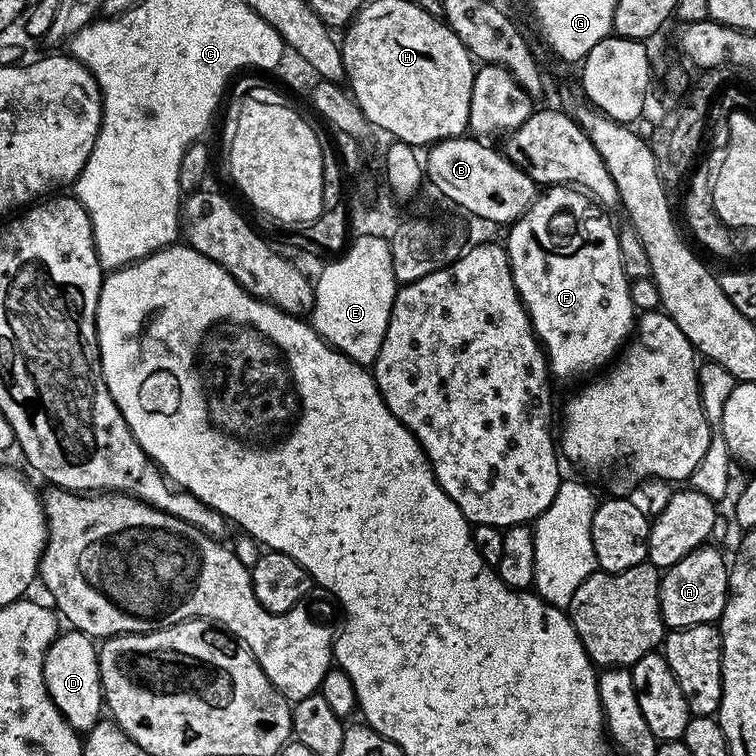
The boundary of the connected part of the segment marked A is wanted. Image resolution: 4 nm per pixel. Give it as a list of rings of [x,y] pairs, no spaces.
[[[716,546],[690,550],[686,558],[663,569],[660,578],[660,613],[665,629],[689,628],[699,624],[716,624],[728,601],[729,561]]]

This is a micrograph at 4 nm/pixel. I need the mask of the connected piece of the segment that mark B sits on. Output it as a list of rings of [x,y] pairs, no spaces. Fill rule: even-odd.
[[[462,135],[439,140],[428,149],[424,158],[424,174],[427,181],[452,204],[464,212],[489,220],[492,224],[510,226],[535,202],[538,185],[507,155],[486,145],[474,136]]]

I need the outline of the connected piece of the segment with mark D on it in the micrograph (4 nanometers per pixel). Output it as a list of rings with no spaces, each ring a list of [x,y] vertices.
[[[75,630],[61,631],[48,647],[44,659],[44,681],[54,706],[58,706],[58,710],[68,719],[68,725],[77,733],[87,733],[101,719],[104,689],[100,687],[100,662],[93,637]]]

